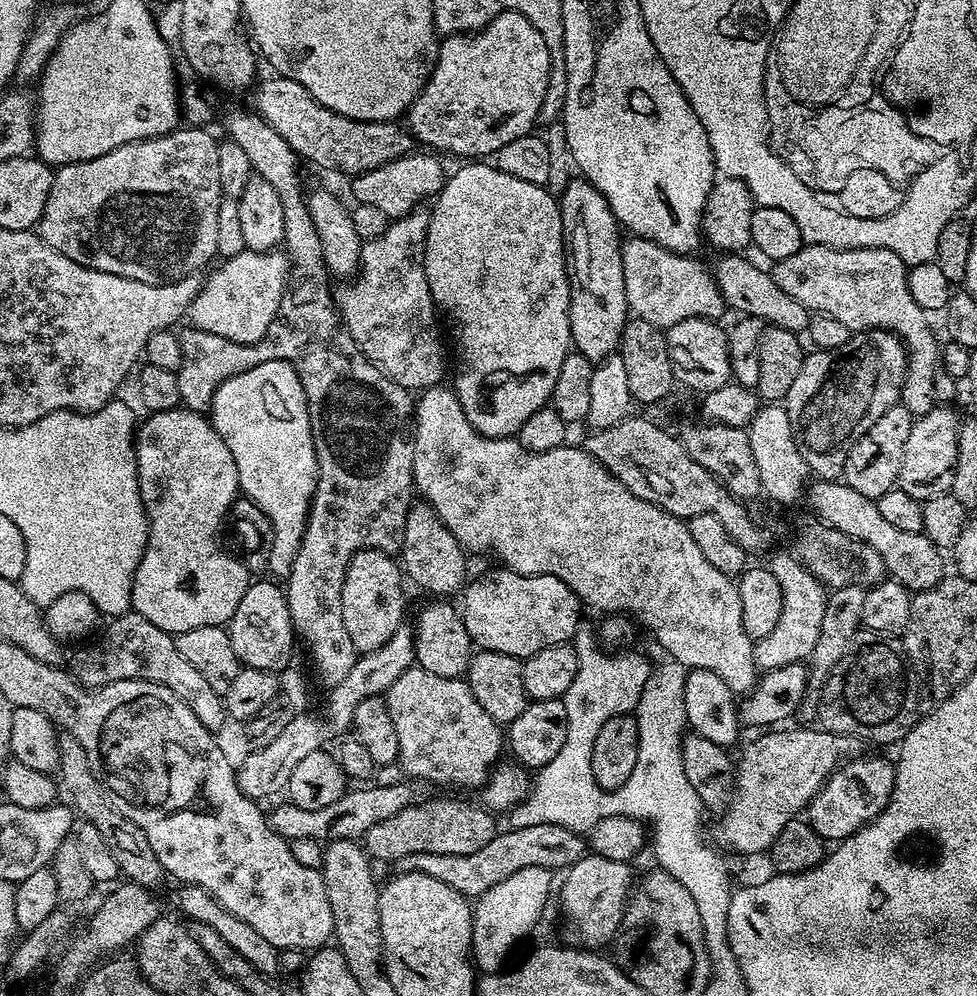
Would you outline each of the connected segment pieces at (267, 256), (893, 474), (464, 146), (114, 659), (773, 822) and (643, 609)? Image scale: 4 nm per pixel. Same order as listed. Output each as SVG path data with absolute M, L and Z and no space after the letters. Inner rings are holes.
M283 251L234 254L209 280L203 281L200 293L190 302L186 320L200 334L226 338L235 344L257 344L270 330L278 306L290 284L290 261Z
M895 404L866 430L862 438L850 450L846 458L846 466L842 477L843 483L850 485L858 494L866 494L866 498L876 500L890 489L897 487L902 466L902 450L906 450L906 437L910 434L913 416L904 404Z
M503 12L479 32L446 36L440 40L436 65L426 86L408 108L406 127L419 143L421 140L425 144L421 144L425 149L468 156L464 158L491 157L502 150L506 142L514 142L514 138L522 138L533 131L532 123L546 108L551 78L552 59L542 33L522 14Z
M131 610L115 617L109 624L112 625L104 633L101 631L91 642L76 648L78 650L72 656L70 667L70 675L76 683L90 689L123 680L145 680L161 684L182 698L190 710L194 710L194 718L198 718L198 722L202 722L208 732L219 733L219 728L226 721L224 697L211 688L206 677L191 662L182 658L173 633L154 626L154 622Z
M813 728L765 731L757 735L760 737L741 754L740 760L738 756L736 791L716 824L715 843L721 849L729 848L744 856L752 856L755 852L767 853L774 838L782 834L782 826L797 819L815 798L824 781L842 762L861 751L861 741L853 736L839 736Z
M444 387L423 389L415 401L414 439L416 449L413 454L412 478L415 491L419 495L420 492L424 495L421 497L431 504L433 510L440 515L440 521L450 530L450 534L454 534L454 538L460 543L461 548L469 553L493 552L500 559L497 561L503 567L523 576L558 578L562 582L566 582L566 586L570 586L570 590L574 590L581 605L588 607L589 604L590 607L604 612L603 614L623 614L635 621L637 625L640 623L668 651L667 655L678 661L684 668L714 670L714 674L718 674L718 678L722 678L722 682L726 682L726 686L730 686L732 693L747 694L751 692L758 679L758 669L754 658L754 641L746 634L746 626L742 626L742 598L737 581L733 577L722 574L722 570L717 570L711 562L706 562L706 557L702 555L702 550L698 550L694 538L690 538L688 525L681 517L672 516L666 510L659 508L657 504L651 504L630 494L630 490L626 490L626 486L622 486L620 479L610 475L608 469L601 466L583 447L565 446L545 452L533 452L530 455L521 446L519 439L480 435L476 431L476 427L466 418L455 391L451 387Z

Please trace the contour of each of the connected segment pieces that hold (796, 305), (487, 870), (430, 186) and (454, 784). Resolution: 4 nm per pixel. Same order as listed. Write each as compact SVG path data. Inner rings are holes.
M724 254L719 257L716 268L714 264L714 275L716 285L720 287L720 293L725 305L729 309L737 308L737 313L745 316L757 316L765 325L773 324L782 330L790 330L797 334L803 333L808 327L810 313L802 302L794 302L790 294L785 294L774 282L771 271L759 268L751 264L744 254Z
M522 826L507 831L501 831L493 840L486 842L482 850L474 850L474 854L410 854L399 860L399 871L430 874L430 878L446 882L450 890L458 890L458 894L469 898L477 898L526 866L564 870L586 854L585 837L579 832L572 832L566 826Z
M416 150L394 162L386 162L374 170L351 177L353 201L356 204L378 206L378 210L383 210L390 218L407 216L417 206L423 205L420 203L427 196L435 198L444 189L446 171L444 172L439 159L441 160L439 155Z
M413 666L406 670L406 674L402 674L402 678L398 678L398 682L394 682L394 686L390 686L386 699L394 731L398 734L398 763L407 775L409 772L420 780L429 780L432 784L449 784L452 788L483 789L501 759L500 751L505 751L506 736L501 725L490 718L486 710L482 710L467 679L442 678L438 674L430 674L430 670Z

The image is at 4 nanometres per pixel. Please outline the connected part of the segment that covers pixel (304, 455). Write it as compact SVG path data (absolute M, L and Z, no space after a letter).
M287 360L262 362L262 366L247 368L242 374L222 382L212 399L210 419L222 442L226 442L230 454L234 454L240 492L253 504L257 504L262 514L266 514L268 525L274 530L274 542L267 545L270 550L268 572L273 577L280 576L276 578L287 578L304 541L318 475L316 444L312 440L312 415L308 412L306 394L294 366Z

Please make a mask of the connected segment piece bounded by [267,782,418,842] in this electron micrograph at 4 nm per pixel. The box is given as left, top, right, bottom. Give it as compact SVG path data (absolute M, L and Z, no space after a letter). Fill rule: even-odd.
M407 782L394 786L356 786L346 790L338 802L330 802L330 806L322 806L322 810L302 810L302 806L294 806L283 802L273 812L267 813L268 825L286 841L298 838L314 839L319 842L333 840L359 841L370 830L370 826L378 826L378 822L386 822L386 818L394 818L400 810L406 810L418 796Z

